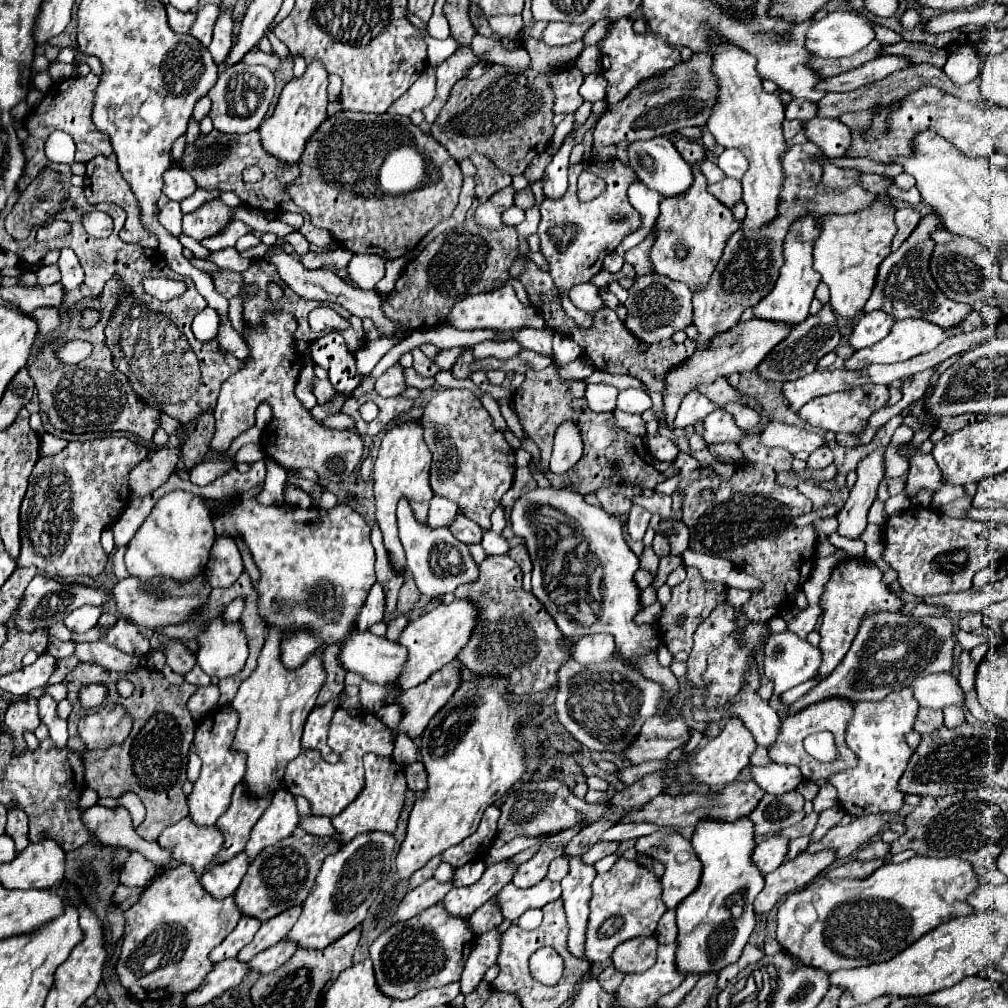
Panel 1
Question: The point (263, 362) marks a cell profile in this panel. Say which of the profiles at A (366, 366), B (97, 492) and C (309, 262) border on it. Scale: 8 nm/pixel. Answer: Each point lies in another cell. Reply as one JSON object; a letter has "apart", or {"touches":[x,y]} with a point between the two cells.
{"A":"apart","B":"apart","C":"apart"}

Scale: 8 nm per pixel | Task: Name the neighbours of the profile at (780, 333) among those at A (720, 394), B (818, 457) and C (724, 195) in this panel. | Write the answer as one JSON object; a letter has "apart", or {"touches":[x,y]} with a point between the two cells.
{"A":{"touches":[709,384]},"B":"apart","C":"apart"}

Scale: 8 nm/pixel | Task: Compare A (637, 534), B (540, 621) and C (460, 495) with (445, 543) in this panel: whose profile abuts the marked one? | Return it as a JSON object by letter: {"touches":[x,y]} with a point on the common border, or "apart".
{"A":"apart","B":{"touches":[477,573]},"C":"apart"}

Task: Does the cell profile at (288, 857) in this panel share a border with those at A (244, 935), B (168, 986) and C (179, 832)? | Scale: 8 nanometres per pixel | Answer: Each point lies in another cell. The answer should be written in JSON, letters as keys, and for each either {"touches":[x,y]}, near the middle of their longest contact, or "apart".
{"A":{"touches":[252,916]},"B":{"touches":[237,904]},"C":"apart"}

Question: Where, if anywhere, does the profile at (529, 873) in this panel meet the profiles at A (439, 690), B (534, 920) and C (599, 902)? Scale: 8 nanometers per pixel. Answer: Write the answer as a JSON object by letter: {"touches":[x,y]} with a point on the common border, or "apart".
{"A":"apart","B":"apart","C":"apart"}

